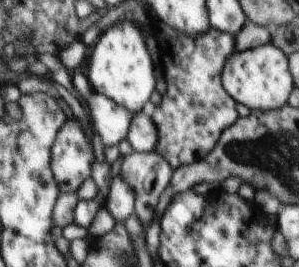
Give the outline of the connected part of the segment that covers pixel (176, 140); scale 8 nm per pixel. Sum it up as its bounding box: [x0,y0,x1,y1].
[151,18,239,170]

